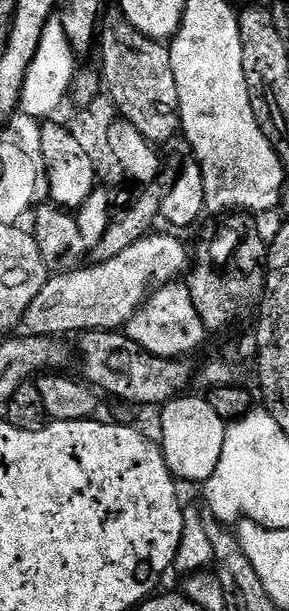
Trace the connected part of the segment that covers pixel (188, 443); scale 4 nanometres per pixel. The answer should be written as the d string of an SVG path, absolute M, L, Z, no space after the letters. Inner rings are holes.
M175 397L161 408L160 446L162 456L175 480L187 479L190 483L202 485L208 477L212 477L212 473L216 473L216 465L220 465L220 453L224 453L224 437L228 423L220 417L220 413L216 413L216 409L212 409L209 398L186 398Z

